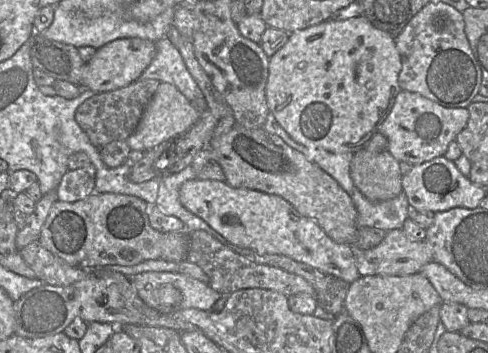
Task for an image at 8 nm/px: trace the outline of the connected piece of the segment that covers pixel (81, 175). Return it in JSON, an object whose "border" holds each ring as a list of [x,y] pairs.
{"border":[[[93,163],[67,171],[57,186],[58,200],[76,202],[95,193],[96,173]]]}

